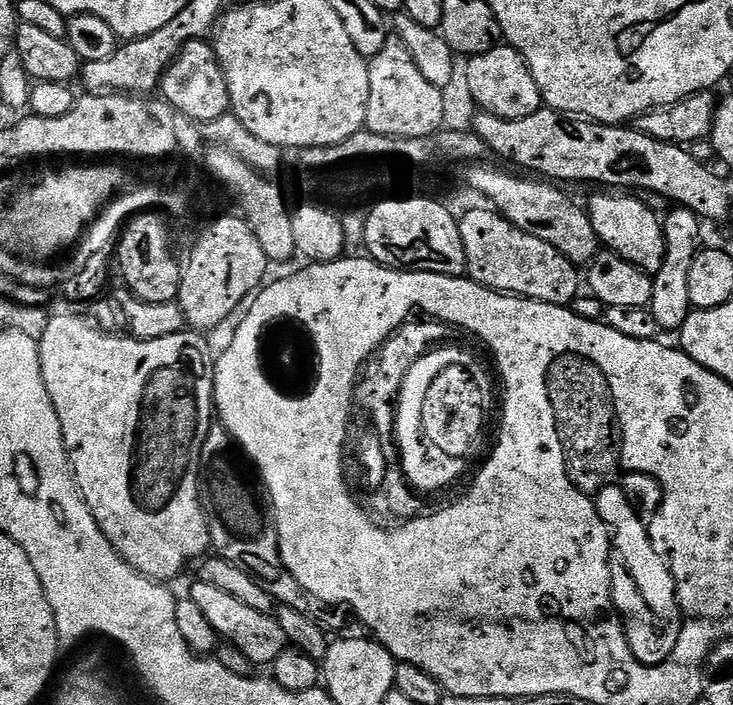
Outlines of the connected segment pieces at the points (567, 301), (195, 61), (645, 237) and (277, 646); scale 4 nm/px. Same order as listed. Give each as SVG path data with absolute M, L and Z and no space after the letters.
M475 210L459 222L462 234L462 246L466 250L468 263L467 275L483 288L490 288L494 292L502 292L514 296L523 296L525 300L541 300L543 304L571 305L576 291L582 288L582 276L578 273L577 265L572 264L557 248L550 246L550 242L542 242L529 232L523 232L501 216L497 211Z
M207 39L191 40L184 44L176 61L165 72L158 92L165 104L181 117L189 116L192 122L222 118L230 112L230 90L226 86L224 71L216 60L215 47Z
M604 194L596 196L586 204L588 217L596 231L601 245L607 251L616 252L622 258L634 262L642 271L654 274L662 270L666 258L666 242L664 241L664 225L661 217L656 217L656 212L648 204L643 204L640 199L632 194Z
M193 583L190 598L202 609L202 614L206 614L206 619L210 621L210 626L214 626L217 637L221 641L238 646L246 658L250 658L257 666L270 666L282 654L286 647L284 631L277 622L275 615L258 613L253 607L246 606L243 602L238 602L231 594L226 594L223 590L218 590L216 586Z

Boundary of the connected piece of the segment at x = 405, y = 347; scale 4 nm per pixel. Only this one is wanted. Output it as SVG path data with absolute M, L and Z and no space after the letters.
M421 320L422 322L407 321L391 339L380 349L374 372L367 376L357 385L357 395L359 397L368 396L368 408L372 420L373 431L379 437L384 448L387 461L395 461L398 450L394 443L396 428L396 408L399 404L401 387L403 386L406 374L409 373L410 366L421 359L428 351L435 346L445 343L446 338L454 334L451 325L441 321Z

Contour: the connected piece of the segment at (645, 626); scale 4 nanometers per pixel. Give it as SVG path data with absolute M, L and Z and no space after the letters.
M617 526L612 537L612 600L624 622L628 645L644 664L661 664L682 644L682 613L667 562L654 550L652 536L635 526Z

